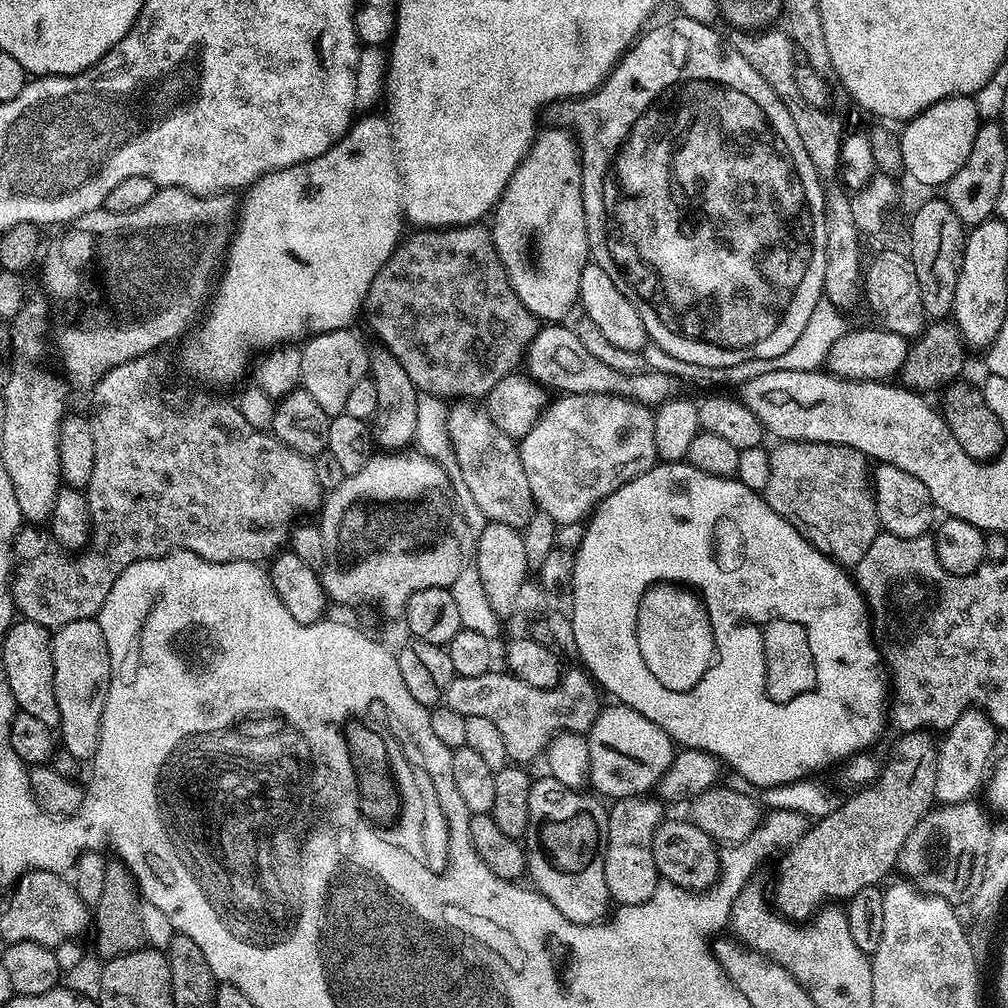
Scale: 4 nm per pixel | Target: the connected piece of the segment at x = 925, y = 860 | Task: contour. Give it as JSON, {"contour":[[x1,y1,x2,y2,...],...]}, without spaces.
{"contour":[[975,799,960,804,940,804,933,807,914,826,912,833,900,851,898,872,913,888,930,896,937,896,949,902,957,902,969,895,974,884,972,859,986,854,990,823]]}

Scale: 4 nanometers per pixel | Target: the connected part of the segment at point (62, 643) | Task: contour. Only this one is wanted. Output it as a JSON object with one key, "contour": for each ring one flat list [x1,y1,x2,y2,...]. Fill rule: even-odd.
{"contour":[[99,619,66,622,52,632,54,658,54,699,58,702,60,726,58,740,63,751,74,754,81,762,91,761,98,750,100,723,110,690,110,654,102,638]]}

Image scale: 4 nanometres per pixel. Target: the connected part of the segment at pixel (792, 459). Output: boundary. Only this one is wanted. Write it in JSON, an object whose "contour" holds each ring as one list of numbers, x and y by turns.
{"contour":[[790,440,775,446,770,452,770,482,762,494,770,510,789,520,837,564,862,562,862,554,882,531,868,457,850,446,826,442]]}

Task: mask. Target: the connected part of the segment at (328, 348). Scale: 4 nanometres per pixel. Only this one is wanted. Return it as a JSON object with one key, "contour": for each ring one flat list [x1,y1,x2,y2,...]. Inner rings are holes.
{"contour":[[346,328,321,332,313,335,300,348,302,354,300,388,306,394,310,394,310,398,314,398,314,402,318,402,318,406,330,418,343,413,355,384,362,382,369,375,369,349,354,333,355,331]]}

